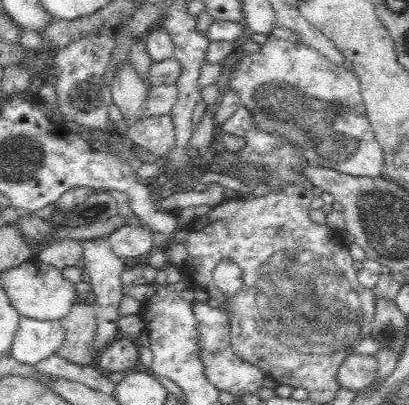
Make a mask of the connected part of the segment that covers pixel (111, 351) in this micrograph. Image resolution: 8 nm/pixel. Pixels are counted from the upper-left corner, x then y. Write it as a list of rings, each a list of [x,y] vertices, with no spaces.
[[[118,337],[97,357],[95,365],[104,375],[138,370],[141,368],[139,349],[137,342]]]

